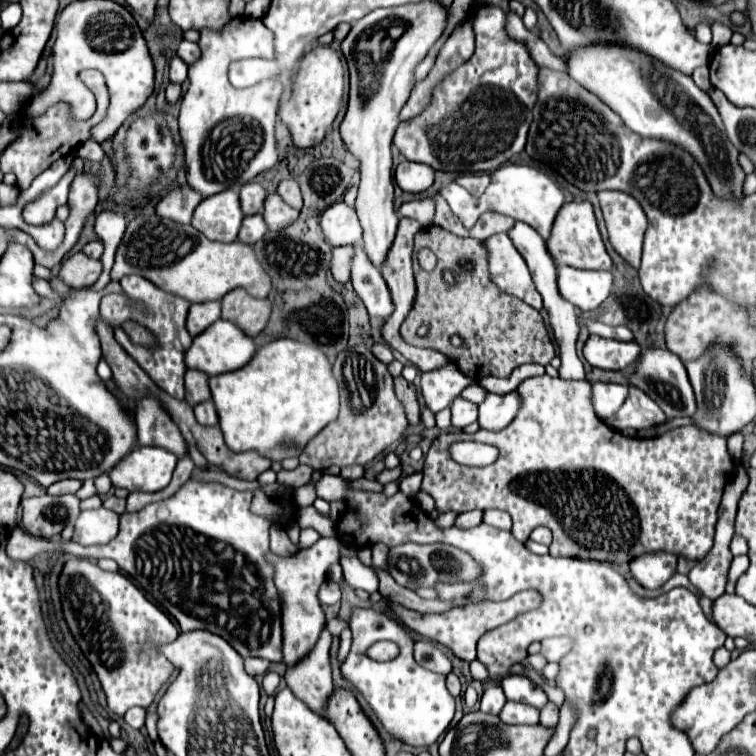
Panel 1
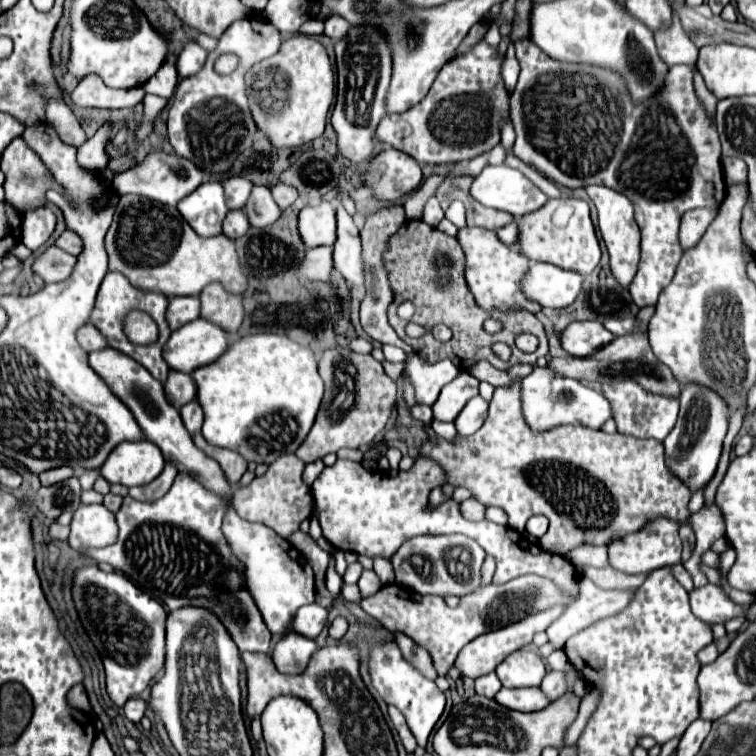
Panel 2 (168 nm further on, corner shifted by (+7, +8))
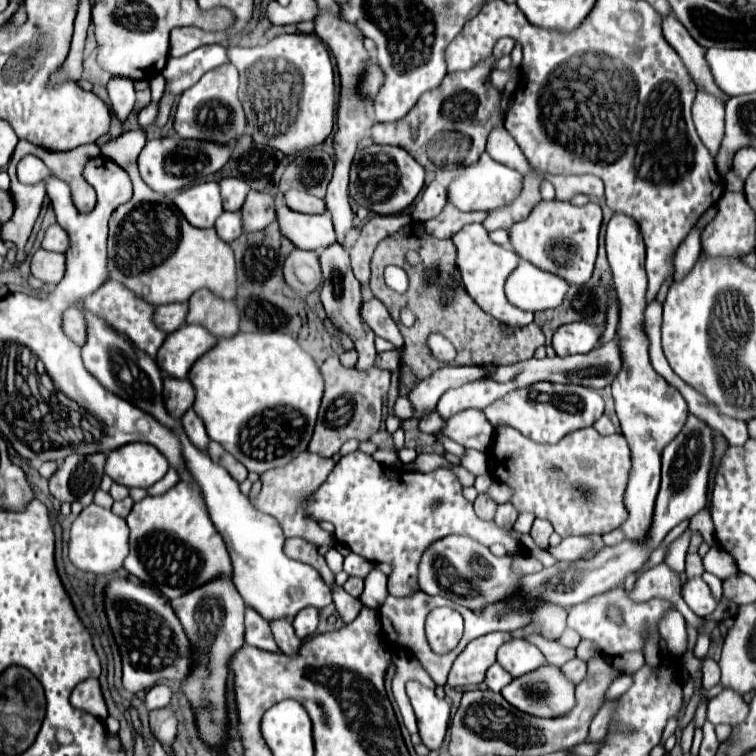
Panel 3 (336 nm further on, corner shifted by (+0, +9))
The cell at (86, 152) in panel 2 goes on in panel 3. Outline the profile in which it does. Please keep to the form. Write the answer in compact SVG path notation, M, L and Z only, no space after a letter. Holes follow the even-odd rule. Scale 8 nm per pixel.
M112 76L106 84L108 100L118 118L128 118L134 108L134 82L124 76Z

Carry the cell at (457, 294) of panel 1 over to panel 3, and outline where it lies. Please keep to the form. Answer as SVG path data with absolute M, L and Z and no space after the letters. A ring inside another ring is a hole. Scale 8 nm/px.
M410 222L408 226L400 228L396 236L390 236L378 244L374 250L370 270L370 288L376 298L388 308L392 320L398 324L402 336L404 336L404 362L418 380L424 380L424 376L430 376L436 370L436 360L432 358L426 338L432 332L438 332L446 336L458 350L456 360L452 366L482 366L482 364L494 364L494 366L506 366L520 360L528 360L534 356L538 346L544 346L544 334L542 330L532 322L528 328L516 328L512 336L504 336L500 330L500 322L490 318L482 312L482 308L468 296L468 292L454 280L454 260L456 260L456 248L450 240L436 240L426 234L422 222ZM408 250L418 250L422 256L420 266L408 266L404 262L404 254ZM388 264L402 266L408 274L410 286L404 294L398 294L390 290L384 284L384 268ZM408 308L416 314L416 322L412 328L402 328L400 322L400 310Z

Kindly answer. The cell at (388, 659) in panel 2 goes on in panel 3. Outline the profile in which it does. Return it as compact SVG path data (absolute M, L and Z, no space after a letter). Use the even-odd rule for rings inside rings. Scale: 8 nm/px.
M414 680L406 684L406 694L416 712L416 722L418 722L422 744L428 750L438 750L448 732L448 722L450 722L448 700L436 698L432 688L426 688Z

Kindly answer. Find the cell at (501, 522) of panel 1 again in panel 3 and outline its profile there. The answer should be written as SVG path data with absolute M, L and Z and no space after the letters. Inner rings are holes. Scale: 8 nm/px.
M508 502L508 504L502 504L502 510L496 512L494 522L498 526L502 526L502 528L512 528L514 522L516 522L516 518L518 518L518 510L514 508L514 504Z

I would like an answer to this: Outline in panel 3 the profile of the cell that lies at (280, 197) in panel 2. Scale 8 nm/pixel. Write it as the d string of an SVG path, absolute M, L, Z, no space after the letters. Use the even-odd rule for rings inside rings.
M288 190L284 194L284 202L288 208L296 212L304 212L304 214L324 214L326 212L324 200L310 196L308 192L300 192L300 190Z

